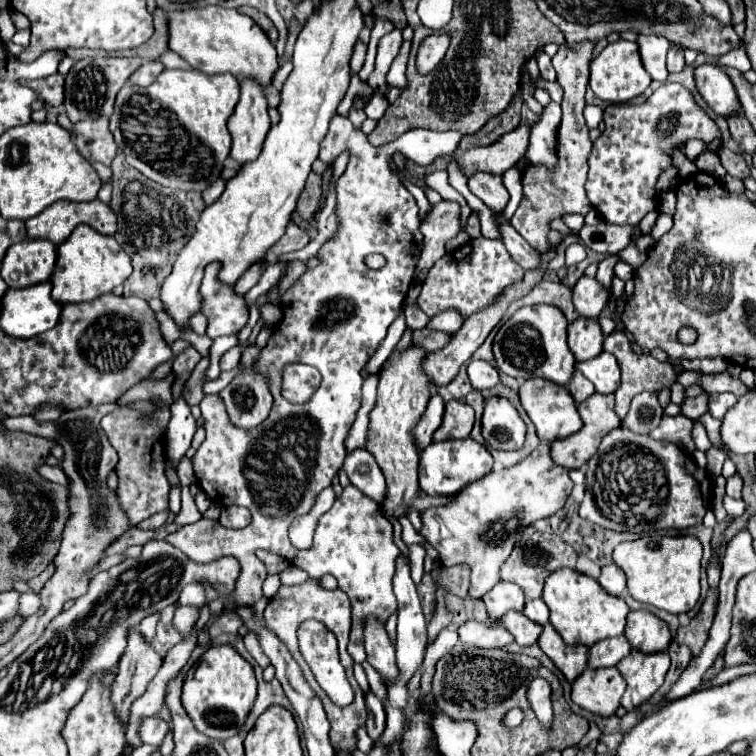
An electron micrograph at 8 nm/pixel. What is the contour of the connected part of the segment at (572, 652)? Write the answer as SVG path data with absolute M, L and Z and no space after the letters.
M551 624L543 628L543 634L539 636L537 644L553 660L553 664L563 672L563 676L569 682L573 682L587 666L587 646L581 644L567 646Z

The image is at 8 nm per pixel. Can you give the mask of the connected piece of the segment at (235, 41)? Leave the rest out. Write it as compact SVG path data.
M205 6L195 10L171 12L169 14L169 50L177 52L191 68L205 74L229 72L237 80L253 78L261 86L271 86L273 74L279 68L275 46L265 32L245 14L223 6Z

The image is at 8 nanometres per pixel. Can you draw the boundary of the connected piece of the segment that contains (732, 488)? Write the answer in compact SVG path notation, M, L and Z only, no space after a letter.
M739 474L731 476L731 478L727 480L727 496L739 500L739 498L741 498L741 486L743 486L743 480L739 478Z

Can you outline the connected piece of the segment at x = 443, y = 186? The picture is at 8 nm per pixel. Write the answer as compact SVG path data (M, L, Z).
M446 171L434 172L427 176L425 182L428 187L437 191L445 200L456 201L461 206L461 226L464 229L467 224L467 218L471 214L471 209L467 206L465 198L457 192L448 182Z

